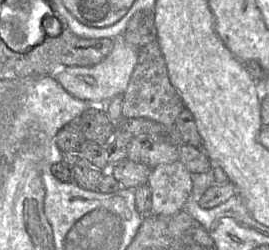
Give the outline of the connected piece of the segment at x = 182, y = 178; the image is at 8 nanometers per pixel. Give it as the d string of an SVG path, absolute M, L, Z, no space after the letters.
M178 160L151 169L148 184L151 189L150 215L173 215L184 208L193 189L191 173Z

